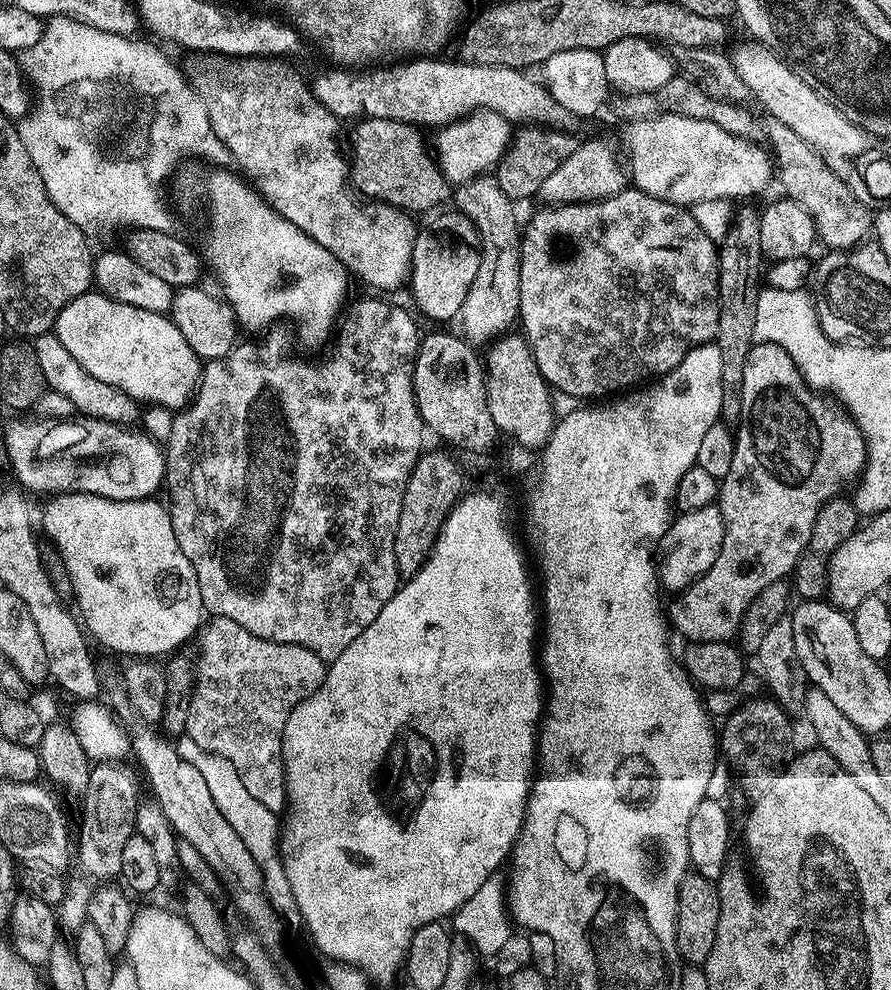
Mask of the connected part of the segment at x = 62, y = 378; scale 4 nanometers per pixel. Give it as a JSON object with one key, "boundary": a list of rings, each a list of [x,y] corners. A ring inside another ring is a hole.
{"boundary":[[[55,331],[35,337],[31,341],[30,347],[36,355],[38,366],[42,366],[42,378],[45,385],[62,394],[63,397],[70,398],[81,417],[90,420],[105,420],[111,424],[125,426],[133,423],[132,419],[136,416],[136,408],[138,409],[137,401],[132,400],[130,394],[118,390],[118,386],[106,386],[106,382],[94,378],[94,374],[82,370],[82,366],[78,366],[78,362],[74,362],[70,350],[66,350],[66,346],[62,346],[62,342],[58,342]]]}

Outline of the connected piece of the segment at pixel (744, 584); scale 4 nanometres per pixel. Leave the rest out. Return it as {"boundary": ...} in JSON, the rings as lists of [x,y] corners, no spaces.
{"boundary":[[[753,343],[742,370],[738,427],[734,432],[736,445],[730,474],[718,484],[718,507],[724,516],[720,553],[706,574],[677,595],[680,597],[672,604],[672,616],[670,612],[671,627],[675,631],[677,628],[688,642],[731,641],[742,627],[750,602],[754,602],[770,582],[793,575],[796,563],[808,551],[818,510],[822,510],[826,502],[847,493],[844,491],[861,479],[868,462],[868,441],[852,413],[835,399],[817,394],[782,346]]]}

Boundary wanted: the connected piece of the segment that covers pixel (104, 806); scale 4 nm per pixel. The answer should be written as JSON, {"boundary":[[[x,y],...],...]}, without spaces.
{"boundary":[[[99,761],[89,769],[87,788],[82,793],[84,802],[78,836],[78,854],[76,856],[75,853],[68,877],[65,879],[63,900],[56,908],[59,935],[68,942],[73,941],[82,926],[87,924],[90,898],[97,889],[119,877],[122,866],[122,849],[126,846],[127,839],[135,833],[136,810],[140,801],[137,784],[140,783],[140,776],[133,765],[130,767],[124,762],[126,761]]]}

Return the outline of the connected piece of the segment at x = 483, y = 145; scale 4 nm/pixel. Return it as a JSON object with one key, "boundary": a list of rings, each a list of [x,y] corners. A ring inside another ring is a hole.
{"boundary":[[[475,110],[443,125],[437,132],[440,133],[436,136],[435,163],[449,185],[459,186],[495,169],[508,149],[513,129],[509,121],[503,120],[497,112]]]}

